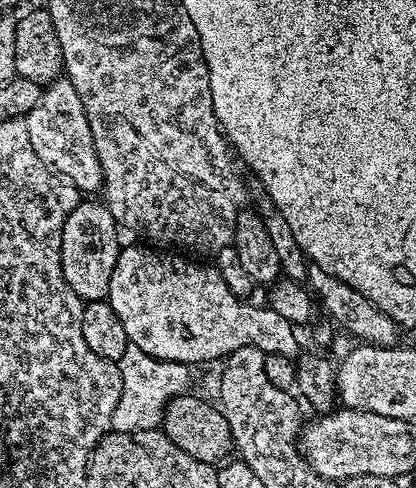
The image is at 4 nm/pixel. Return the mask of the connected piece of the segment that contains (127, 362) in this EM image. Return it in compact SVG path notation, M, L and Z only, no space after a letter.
M128 345L117 363L121 372L121 397L113 410L113 432L145 432L158 429L163 423L164 408L173 398L190 391L190 365L184 362L159 361L141 348Z

